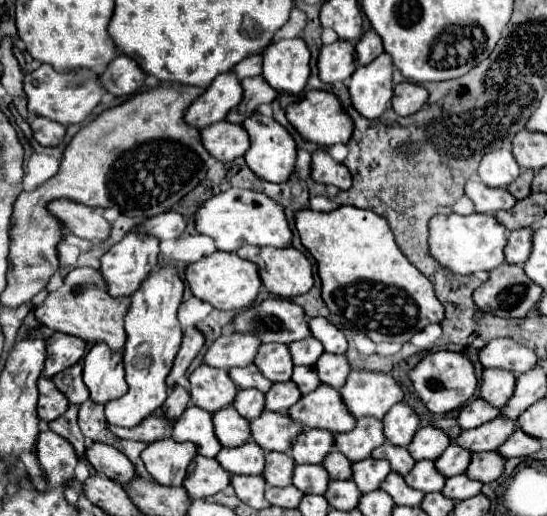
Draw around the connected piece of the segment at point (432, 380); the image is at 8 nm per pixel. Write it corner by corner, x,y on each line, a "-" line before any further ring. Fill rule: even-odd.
429,352
411,372
409,380
421,398
421,402
427,406
429,412
433,414
447,414
459,406
463,406
475,392
477,388
477,378
475,378
475,368
467,360
467,356
457,354
457,352

